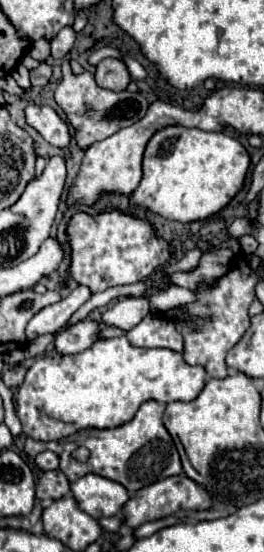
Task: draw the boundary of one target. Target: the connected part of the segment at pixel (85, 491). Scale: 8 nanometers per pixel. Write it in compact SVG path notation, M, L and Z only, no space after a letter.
M99 475L81 477L71 483L71 491L79 507L95 519L117 515L129 501L129 493L121 487L121 483L113 483L111 479Z

